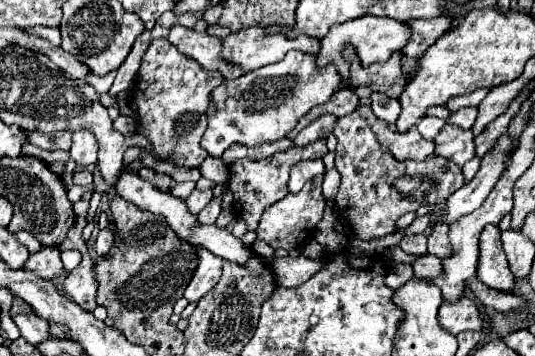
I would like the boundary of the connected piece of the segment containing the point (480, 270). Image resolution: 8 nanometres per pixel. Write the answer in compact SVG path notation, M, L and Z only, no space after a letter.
M489 225L481 233L481 255L477 263L477 279L491 289L511 293L515 287L515 277L509 269L507 257L501 247L499 227Z

